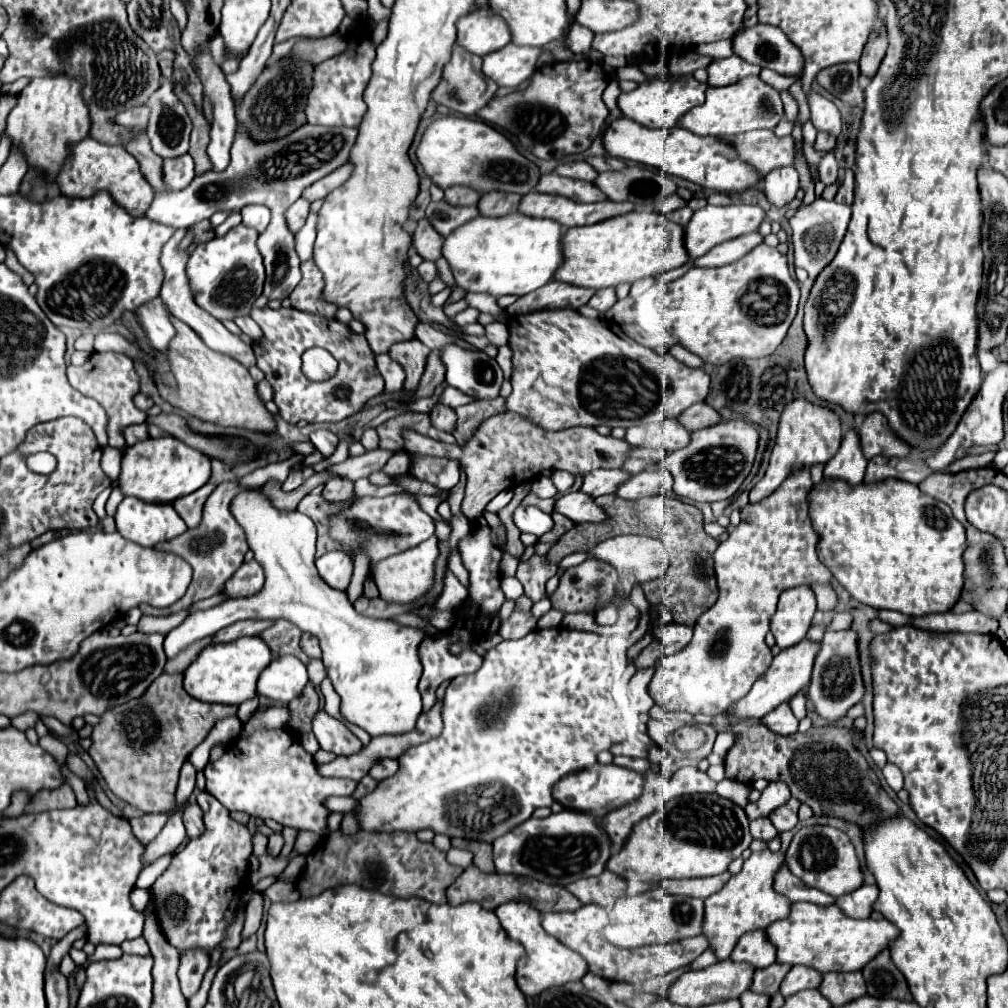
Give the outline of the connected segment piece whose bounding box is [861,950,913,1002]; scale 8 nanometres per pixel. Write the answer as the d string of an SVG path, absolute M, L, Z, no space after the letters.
M889 950L881 952L873 958L863 970L863 978L867 982L867 994L875 998L897 998L897 1000L913 1000L907 988L905 976L893 964Z

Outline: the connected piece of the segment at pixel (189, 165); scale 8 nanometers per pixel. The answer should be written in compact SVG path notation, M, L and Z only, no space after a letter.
M183 154L179 158L167 158L165 166L165 182L169 184L169 188L173 190L183 190L185 186L189 186L189 182L193 180L193 158L189 154Z

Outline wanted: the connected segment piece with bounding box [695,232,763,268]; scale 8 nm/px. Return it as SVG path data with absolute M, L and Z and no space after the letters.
M759 232L753 234L745 234L741 238L733 238L729 242L723 242L719 246L715 246L713 250L709 250L705 256L695 260L695 266L725 266L731 264L735 260L739 260L741 256L745 256L747 252L751 252L755 246L759 246L763 242L763 236Z

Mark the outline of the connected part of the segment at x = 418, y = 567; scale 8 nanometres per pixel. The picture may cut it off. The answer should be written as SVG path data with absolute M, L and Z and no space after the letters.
M437 536L425 540L423 544L409 548L401 554L393 554L383 558L381 562L371 564L371 578L375 580L379 594L387 602L413 602L415 598L423 596L433 584L433 564L437 558Z

